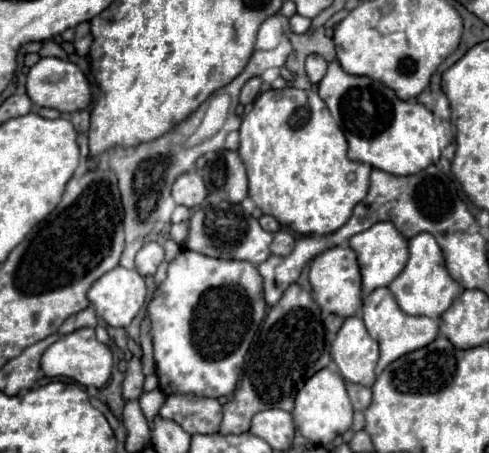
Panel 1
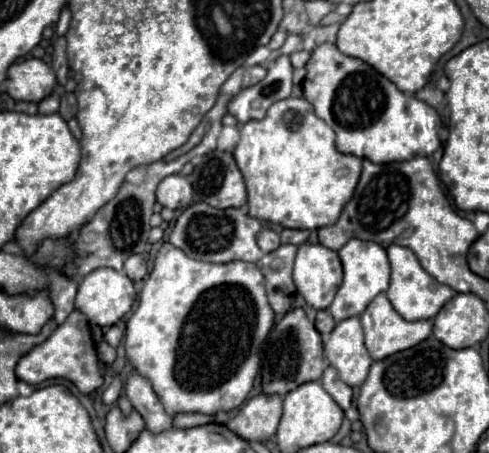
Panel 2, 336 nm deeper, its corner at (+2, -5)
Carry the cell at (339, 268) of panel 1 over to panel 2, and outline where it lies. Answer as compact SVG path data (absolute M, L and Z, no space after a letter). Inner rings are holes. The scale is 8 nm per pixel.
M302 243L296 253L292 277L308 305L328 309L342 283L342 263L336 251L320 243Z

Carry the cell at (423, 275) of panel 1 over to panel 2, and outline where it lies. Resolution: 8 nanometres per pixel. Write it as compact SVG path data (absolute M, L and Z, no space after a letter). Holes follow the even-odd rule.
M390 245L386 249L390 265L392 265L392 277L390 277L390 287L386 291L392 307L406 319L406 321L418 321L418 319L432 319L442 305L454 297L454 289L438 283L430 273L426 273L426 269L418 263L416 255L402 245Z

